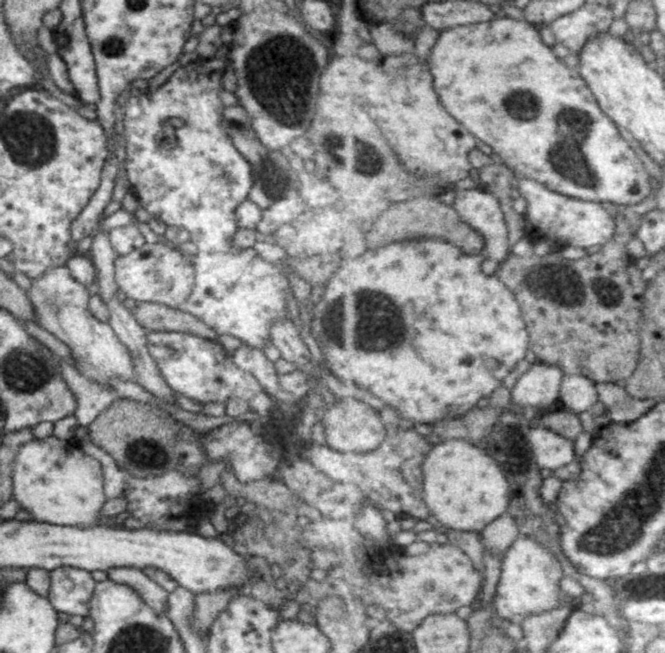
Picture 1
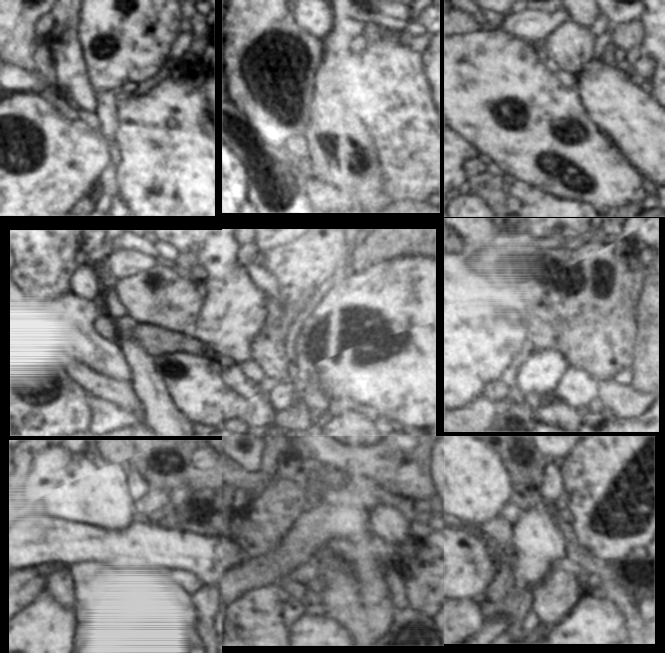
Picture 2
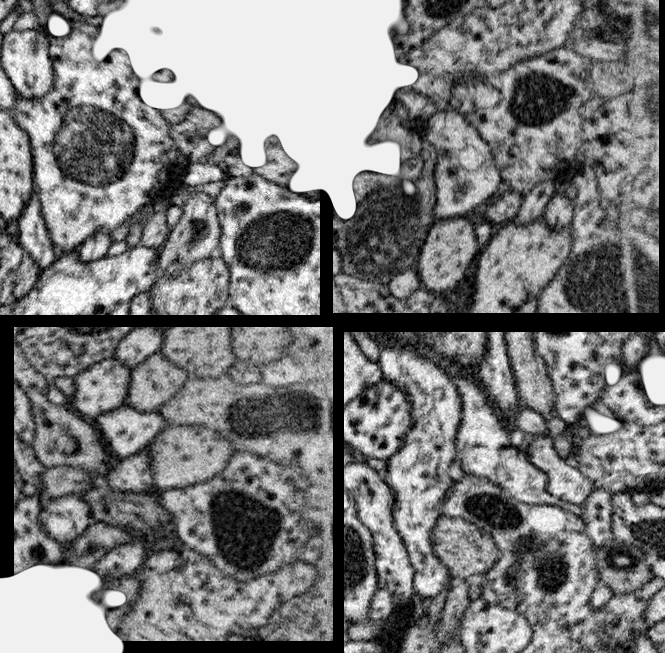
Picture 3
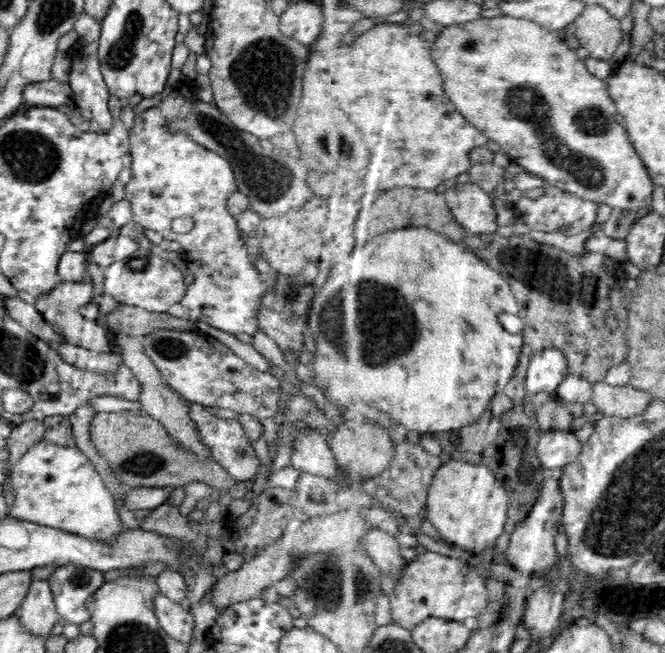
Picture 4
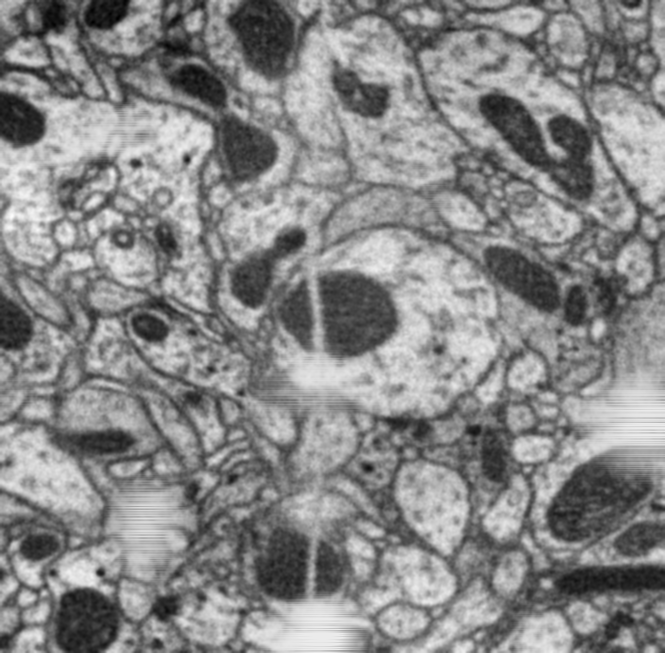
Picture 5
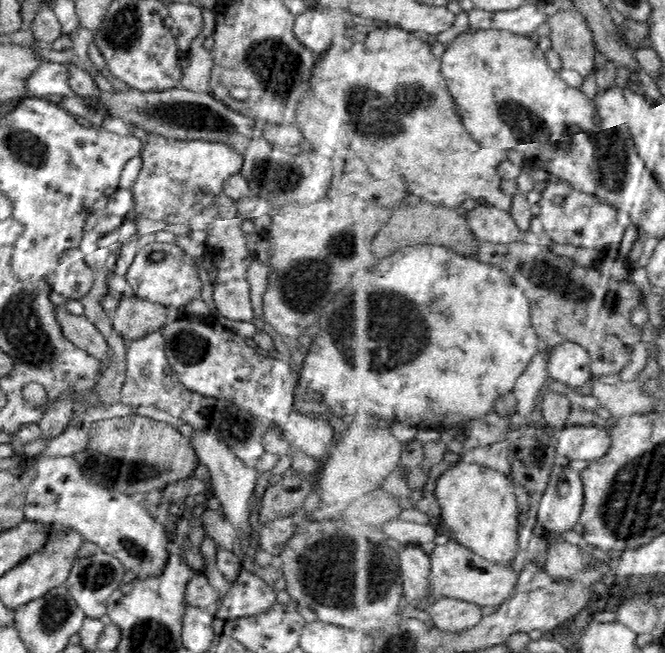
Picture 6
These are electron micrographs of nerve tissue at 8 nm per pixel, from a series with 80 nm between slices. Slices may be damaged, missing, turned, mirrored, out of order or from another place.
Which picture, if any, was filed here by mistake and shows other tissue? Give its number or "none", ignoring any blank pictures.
3

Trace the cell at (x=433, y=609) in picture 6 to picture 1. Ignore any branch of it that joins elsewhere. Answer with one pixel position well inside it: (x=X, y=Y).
(x=444, y=641)

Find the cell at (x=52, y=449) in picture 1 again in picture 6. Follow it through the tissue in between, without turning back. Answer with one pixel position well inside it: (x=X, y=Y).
(x=61, y=495)

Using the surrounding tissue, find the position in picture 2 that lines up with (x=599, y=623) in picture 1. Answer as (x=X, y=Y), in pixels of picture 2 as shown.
(x=607, y=606)

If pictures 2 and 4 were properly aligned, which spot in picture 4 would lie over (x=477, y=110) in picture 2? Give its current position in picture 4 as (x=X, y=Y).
(x=485, y=97)

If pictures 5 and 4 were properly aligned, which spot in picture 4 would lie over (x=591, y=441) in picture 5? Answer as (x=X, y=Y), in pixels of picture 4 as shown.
(x=620, y=434)

